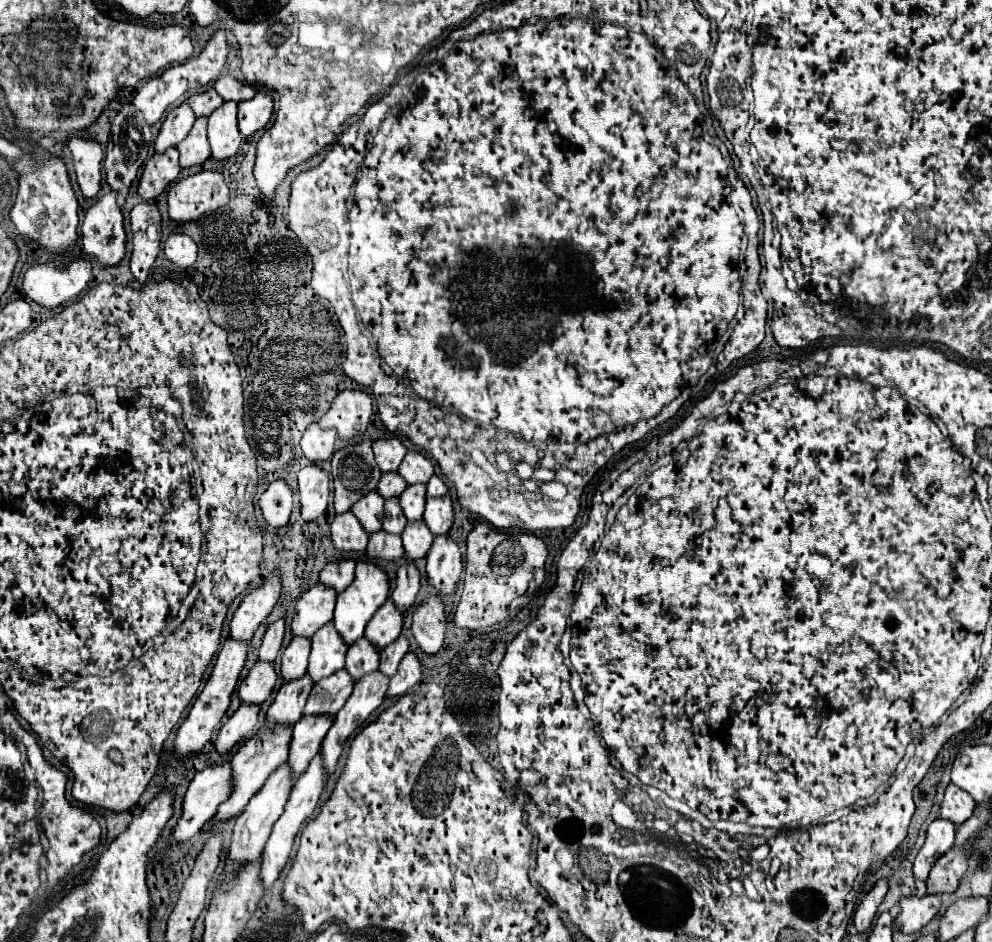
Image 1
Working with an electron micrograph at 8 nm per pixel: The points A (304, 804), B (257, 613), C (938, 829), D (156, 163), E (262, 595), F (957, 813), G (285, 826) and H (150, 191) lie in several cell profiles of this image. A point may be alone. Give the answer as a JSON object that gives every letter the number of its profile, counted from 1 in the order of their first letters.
{"A":1,"B":2,"C":3,"D":4,"E":2,"F":5,"G":1,"H":4}

